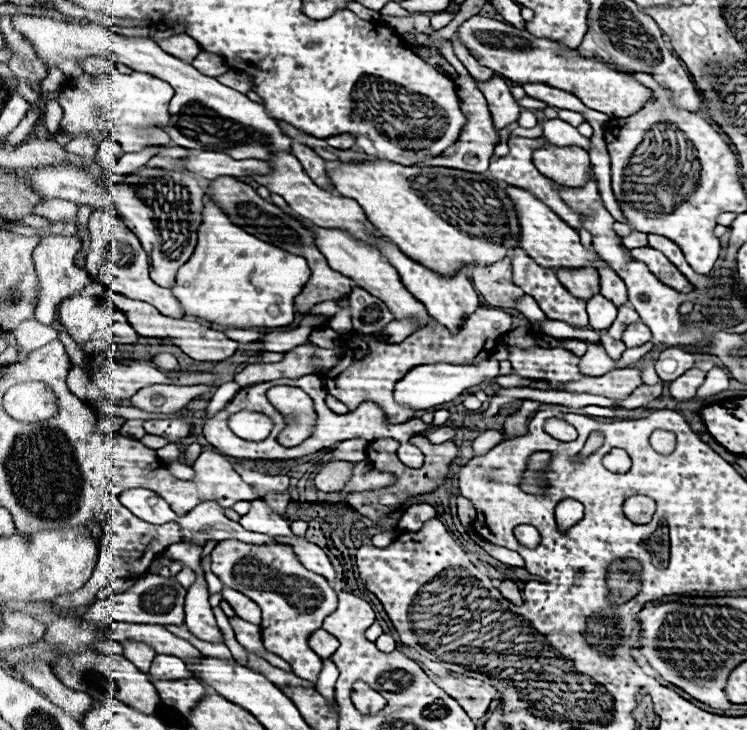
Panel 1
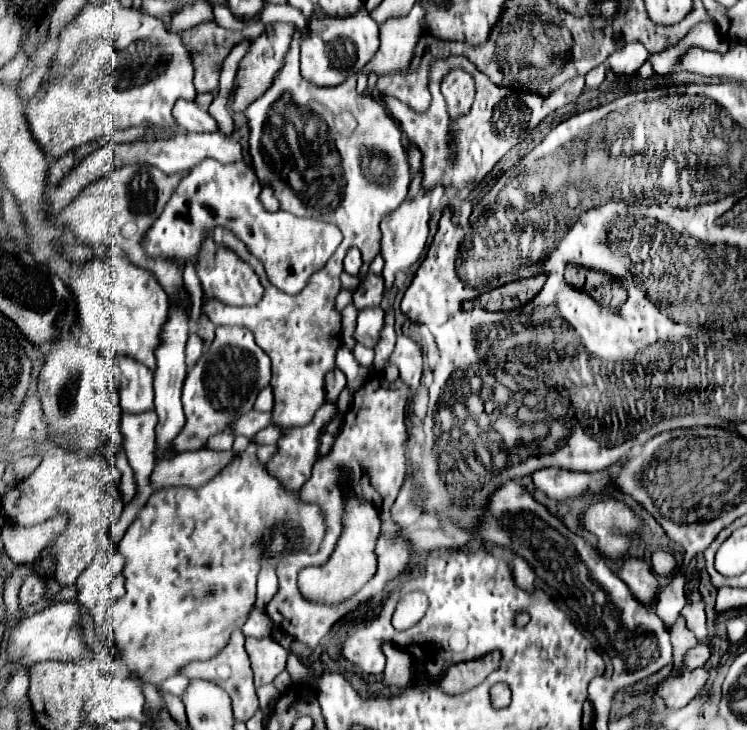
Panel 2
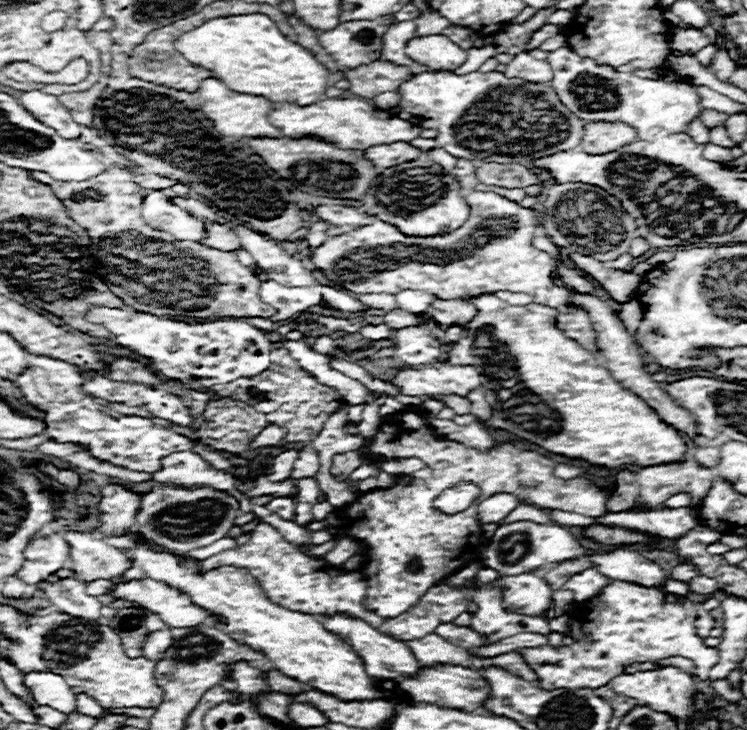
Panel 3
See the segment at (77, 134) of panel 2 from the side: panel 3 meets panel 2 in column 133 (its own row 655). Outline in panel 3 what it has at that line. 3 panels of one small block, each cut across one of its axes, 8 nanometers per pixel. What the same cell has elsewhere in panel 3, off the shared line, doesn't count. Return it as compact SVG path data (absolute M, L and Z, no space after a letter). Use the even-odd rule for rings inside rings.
M16 612L16 618L12 618L12 620L16 620L16 626L12 626L12 644L14 644L14 648L16 648L16 642L18 642L18 668L22 670L22 672L54 672L54 674L60 674L66 682L68 682L68 686L70 688L74 688L74 692L82 692L82 694L86 694L86 696L90 696L90 698L94 698L102 708L158 708L158 704L162 702L162 696L164 696L164 692L162 692L162 688L156 684L156 680L154 680L154 662L152 660L146 660L146 658L128 658L126 654L124 654L124 648L122 648L122 642L120 642L120 638L114 634L114 630L110 628L110 626L102 626L102 624L98 624L96 620L84 620L84 618L72 618L72 616L68 616L68 614L60 614L60 612L54 612L54 614L48 614L48 616L30 616L30 620L28 622L20 622L20 612Z

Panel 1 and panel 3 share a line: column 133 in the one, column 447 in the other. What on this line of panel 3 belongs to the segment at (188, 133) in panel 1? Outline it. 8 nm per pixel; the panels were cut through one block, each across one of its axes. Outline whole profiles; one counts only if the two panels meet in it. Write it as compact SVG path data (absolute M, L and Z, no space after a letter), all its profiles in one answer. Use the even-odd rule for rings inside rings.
M442 34L414 36L408 40L404 52L414 62L430 66L434 70L452 70L466 60L466 50L458 48Z

